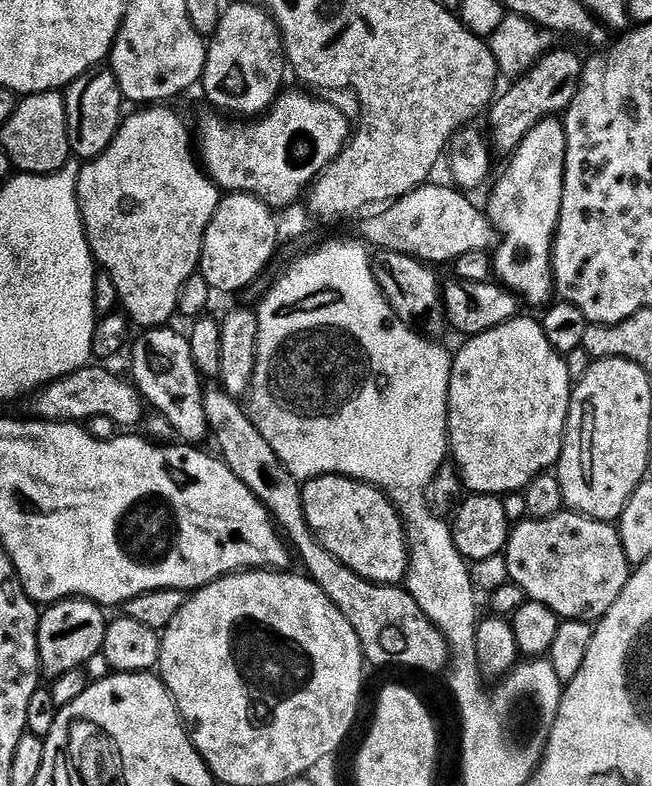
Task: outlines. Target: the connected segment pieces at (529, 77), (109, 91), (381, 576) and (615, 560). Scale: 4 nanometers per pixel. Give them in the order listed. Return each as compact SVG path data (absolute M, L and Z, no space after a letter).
M568 50L547 51L538 59L526 74L519 77L512 88L503 92L492 102L486 117L490 134L490 144L495 153L504 152L506 156L516 151L522 138L539 120L549 119L566 112L570 102L577 94L583 61Z
M98 66L86 75L79 76L74 83L68 85L65 89L65 100L67 102L67 124L68 137L70 138L73 155L81 161L87 162L101 155L109 148L110 142L117 134L124 121L124 111L126 101L122 95L119 82L115 78L113 71L106 66Z
M319 476L303 485L302 502L305 506L306 522L325 550L346 565L354 574L379 586L396 584L408 574L408 533L396 505L384 495L362 480L352 480L349 476Z
M565 510L545 520L524 518L520 525L511 529L508 537L507 579L519 586L528 600L538 602L559 616L561 621L587 620L598 622L618 602L622 590L628 585L630 565L619 531L611 523L592 520L578 512Z

